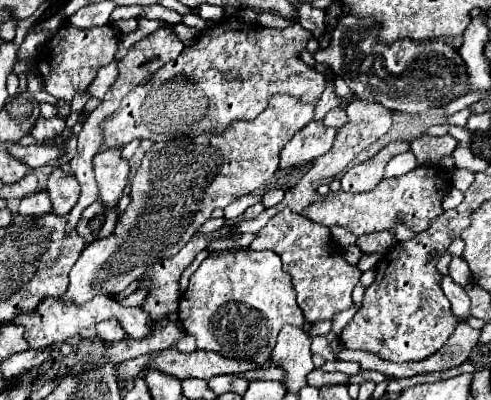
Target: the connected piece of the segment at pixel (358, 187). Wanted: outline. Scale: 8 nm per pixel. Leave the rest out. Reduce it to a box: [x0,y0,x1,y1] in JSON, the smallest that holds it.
[341,141,411,193]

